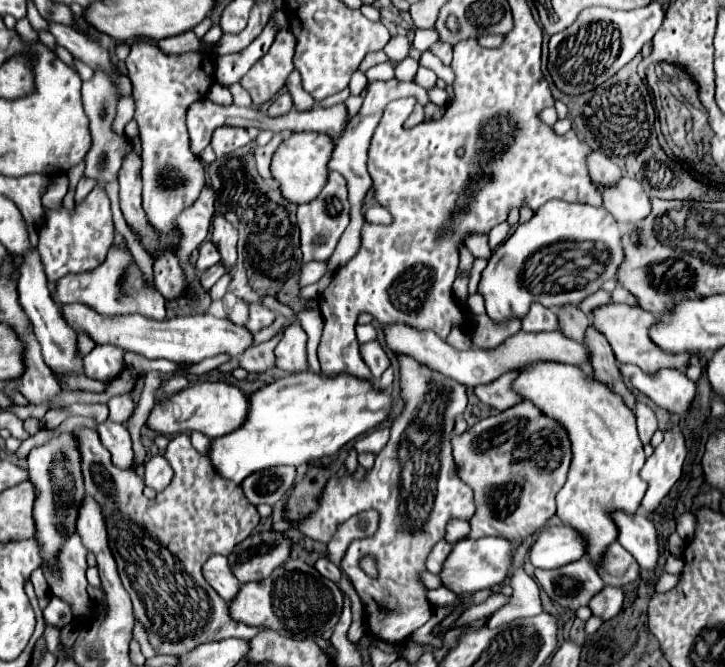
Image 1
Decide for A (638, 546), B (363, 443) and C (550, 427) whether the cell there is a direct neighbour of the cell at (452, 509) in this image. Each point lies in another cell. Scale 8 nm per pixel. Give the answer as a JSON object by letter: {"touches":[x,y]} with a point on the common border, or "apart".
{"A":"apart","B":{"touches":[386,442]},"C":{"touches":[461,479]}}

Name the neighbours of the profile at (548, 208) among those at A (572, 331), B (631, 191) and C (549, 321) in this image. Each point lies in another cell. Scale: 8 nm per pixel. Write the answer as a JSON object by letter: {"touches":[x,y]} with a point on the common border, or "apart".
{"A":{"touches":[566,304]},"B":{"touches":[611,214]},"C":{"touches":[542,305]}}

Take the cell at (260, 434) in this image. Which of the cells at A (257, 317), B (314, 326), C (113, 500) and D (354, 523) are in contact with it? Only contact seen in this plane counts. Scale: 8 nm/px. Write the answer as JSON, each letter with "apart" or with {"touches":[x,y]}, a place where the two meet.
{"A":"apart","B":{"touches":[315,372]},"C":{"touches":[217,473]},"D":"apart"}

